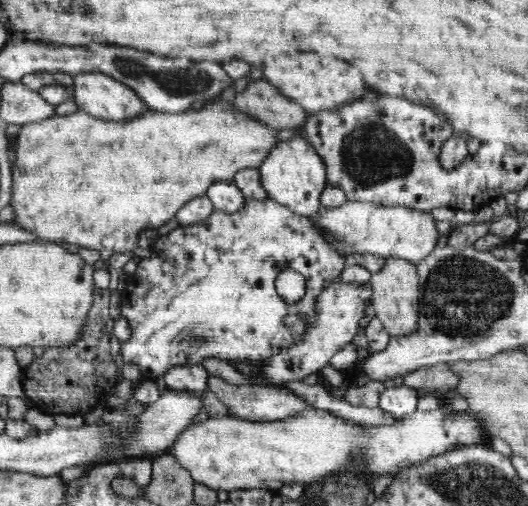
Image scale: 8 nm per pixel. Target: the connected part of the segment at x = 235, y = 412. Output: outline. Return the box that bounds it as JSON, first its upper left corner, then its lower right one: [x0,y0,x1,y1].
[208,374,311,422]

